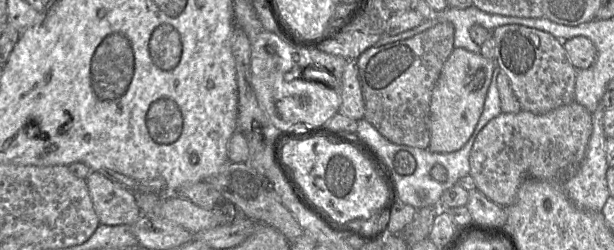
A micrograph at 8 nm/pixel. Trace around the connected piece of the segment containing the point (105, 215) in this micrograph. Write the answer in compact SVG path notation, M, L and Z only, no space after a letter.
M98 171L85 179L100 224L132 225L141 217L135 195Z

